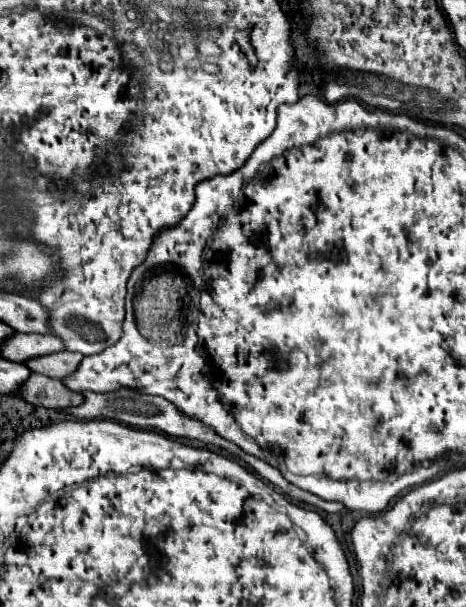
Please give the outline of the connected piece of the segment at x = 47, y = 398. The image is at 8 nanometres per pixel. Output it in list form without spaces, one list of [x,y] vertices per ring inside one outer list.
[[[30,374],[20,390],[20,398],[44,408],[68,408],[82,404],[82,394],[72,392],[60,380],[44,374]]]

